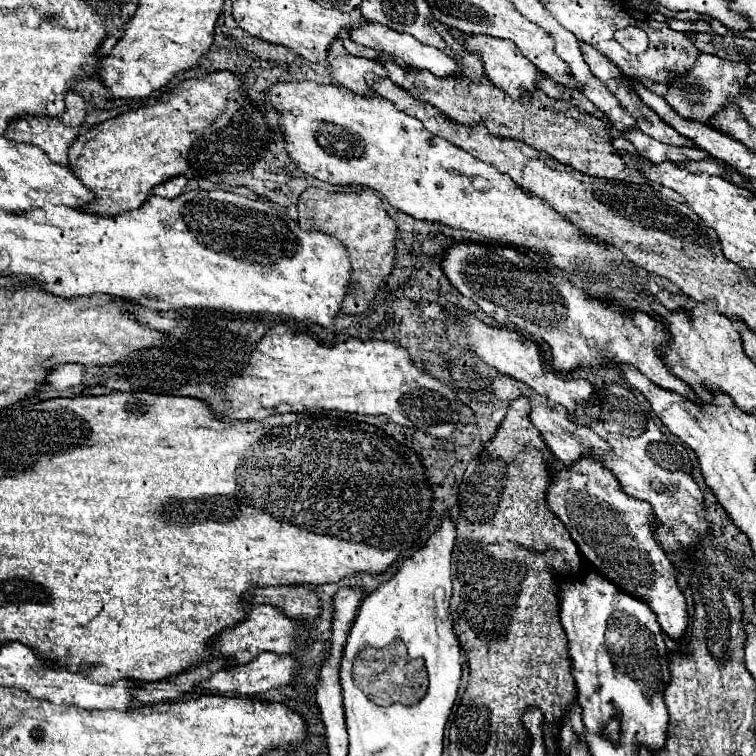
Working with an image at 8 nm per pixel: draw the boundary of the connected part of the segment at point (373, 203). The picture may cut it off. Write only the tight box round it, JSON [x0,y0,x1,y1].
[299,188,395,314]

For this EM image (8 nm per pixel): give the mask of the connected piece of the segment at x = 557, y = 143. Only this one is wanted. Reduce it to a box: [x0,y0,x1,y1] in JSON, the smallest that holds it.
[375,24,686,203]

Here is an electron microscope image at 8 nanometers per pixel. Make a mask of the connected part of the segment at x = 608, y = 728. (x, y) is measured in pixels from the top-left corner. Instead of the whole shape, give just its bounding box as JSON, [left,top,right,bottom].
[603,716,621,744]

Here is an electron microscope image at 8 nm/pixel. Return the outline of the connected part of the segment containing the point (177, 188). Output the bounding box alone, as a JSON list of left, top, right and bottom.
[151,174,187,198]

